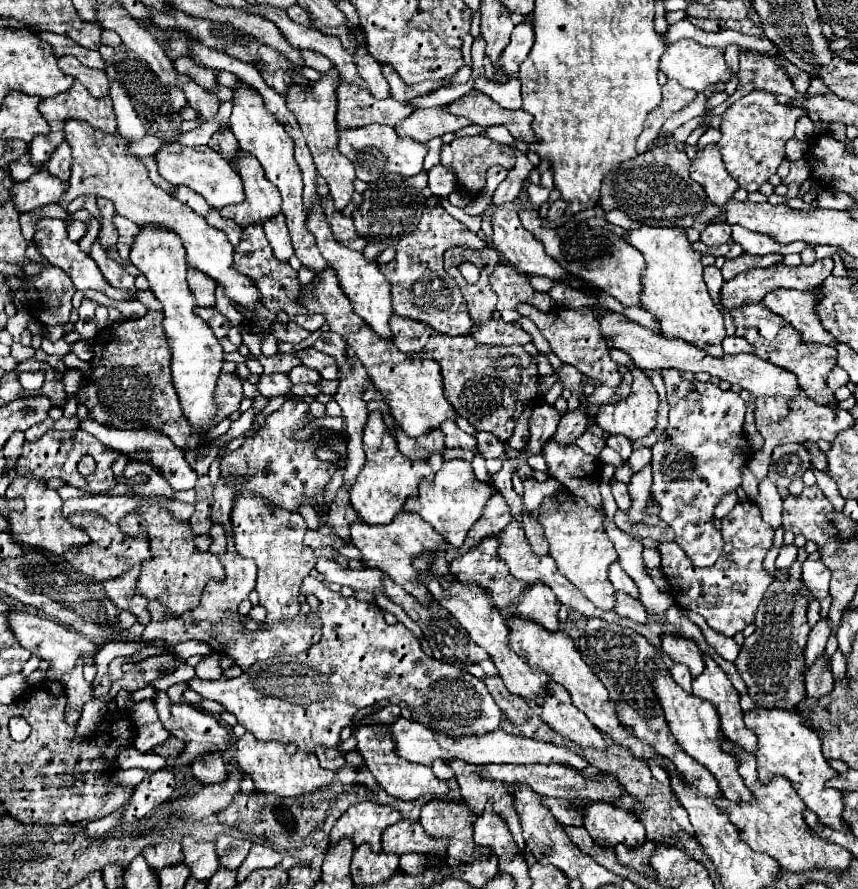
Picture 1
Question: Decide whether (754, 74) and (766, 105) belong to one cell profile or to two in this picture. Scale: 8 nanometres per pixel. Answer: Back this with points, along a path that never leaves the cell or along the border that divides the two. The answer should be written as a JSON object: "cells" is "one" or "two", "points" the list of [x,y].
{"cells":"two","points":[[731,105],[749,94],[749,92],[753,92],[753,90],[763,89],[774,92],[776,95]]}

